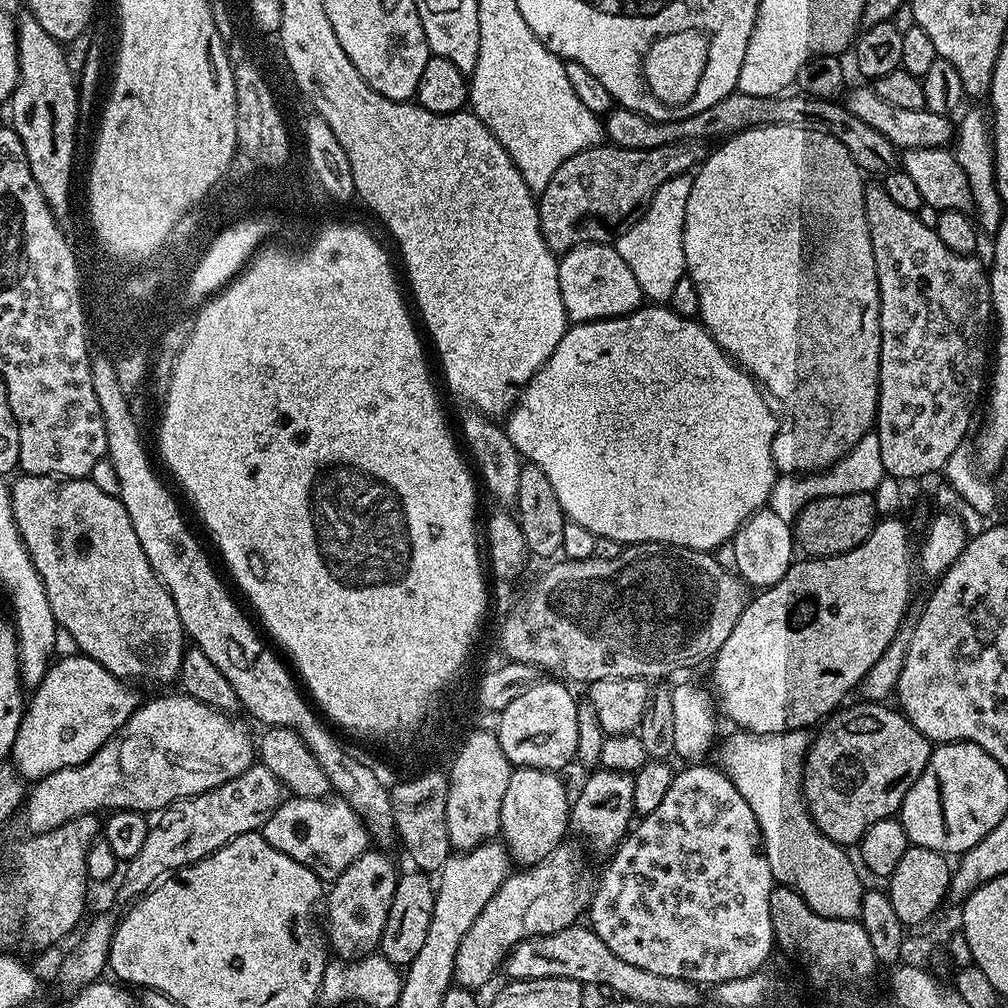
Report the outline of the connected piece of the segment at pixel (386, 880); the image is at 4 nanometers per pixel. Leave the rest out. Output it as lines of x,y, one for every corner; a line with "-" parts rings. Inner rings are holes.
369,850
362,853
337,880
331,881
329,890
326,892
326,904
328,900
328,932
326,931
326,944
332,948
339,959
347,962
349,960
360,960
364,956
371,956
379,949
382,930
386,926
386,914
390,910
390,902
394,898
394,890
398,879
396,864
388,857
389,853
384,850

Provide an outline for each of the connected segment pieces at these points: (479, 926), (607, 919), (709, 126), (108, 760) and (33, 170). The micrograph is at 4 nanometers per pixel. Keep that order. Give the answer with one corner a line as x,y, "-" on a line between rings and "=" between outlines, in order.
569,842
560,843
537,864
516,871
498,886
494,898
486,902
482,914
478,914
474,926
466,930
458,946
454,980
461,988
479,990
499,968
501,971
515,944
531,936
545,936
573,927
585,911
590,884
588,888
588,880
583,876
584,860
=
692,762
684,766
686,768
681,772
679,769
673,775
670,790
666,790
666,794
663,795
662,803
655,810
650,810
650,814
639,817
638,823
621,840
619,848
609,859
613,860
609,862
600,885
597,888
595,885
590,896
590,907
586,912
586,916
592,919
590,921
592,931
598,934
598,938
602,938
602,942
606,942
606,946
610,946
610,950
614,950
614,954
618,954
618,958
630,962
630,966
642,966
642,970
650,970
650,974
662,974
666,978
682,978
697,986
705,986
704,984
715,986
734,978
746,978
761,971
767,965
764,963
771,958
772,950
774,951
770,906
774,881
761,848
758,818
754,818
754,810
750,810
746,798
738,794
731,778
719,767
706,763
=
737,90
726,98
722,98
722,102
710,106
710,110
702,110
693,116
685,116
683,120
652,120
640,112
616,106
603,117
602,123
607,143
626,150
657,148
677,142
709,142
708,140
716,142
721,138
735,136
737,132
745,132
747,128
757,128
763,124
789,124
803,128
818,128
821,132
829,132
834,139
842,142
842,146
846,146
850,158
854,158
861,173
887,174
897,167
897,147
878,130
874,130
873,127
856,118
843,103
835,99
816,100
812,96
803,94
788,95
792,94
755,96
742,94
=
177,692
141,703
119,731
82,765
60,769
31,785
22,805
24,832
49,832
75,816
107,810
163,811
186,797
238,777
254,763
256,746
235,717
=
30,14
19,17
16,25
16,53
20,76
11,94
12,120
10,127
22,138
30,174
38,182
38,190
46,198
50,210
63,214
72,192
72,163
76,160
76,98
78,80
64,61
61,41
55,40

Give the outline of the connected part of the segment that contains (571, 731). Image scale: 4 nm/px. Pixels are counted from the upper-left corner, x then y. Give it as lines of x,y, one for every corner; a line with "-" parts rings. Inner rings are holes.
556,678
541,679
539,684
530,686
510,706
499,713
500,725
494,728
498,742
506,754
506,758
517,768
532,767
538,770
559,773
568,763
576,760
578,750
578,710
576,709
577,697
572,697
572,692
567,683

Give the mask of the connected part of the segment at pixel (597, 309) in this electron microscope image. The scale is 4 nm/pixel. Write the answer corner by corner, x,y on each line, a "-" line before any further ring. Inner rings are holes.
611,243
575,244
559,257
558,282
562,290
564,309
572,324
628,316
646,300
638,280

